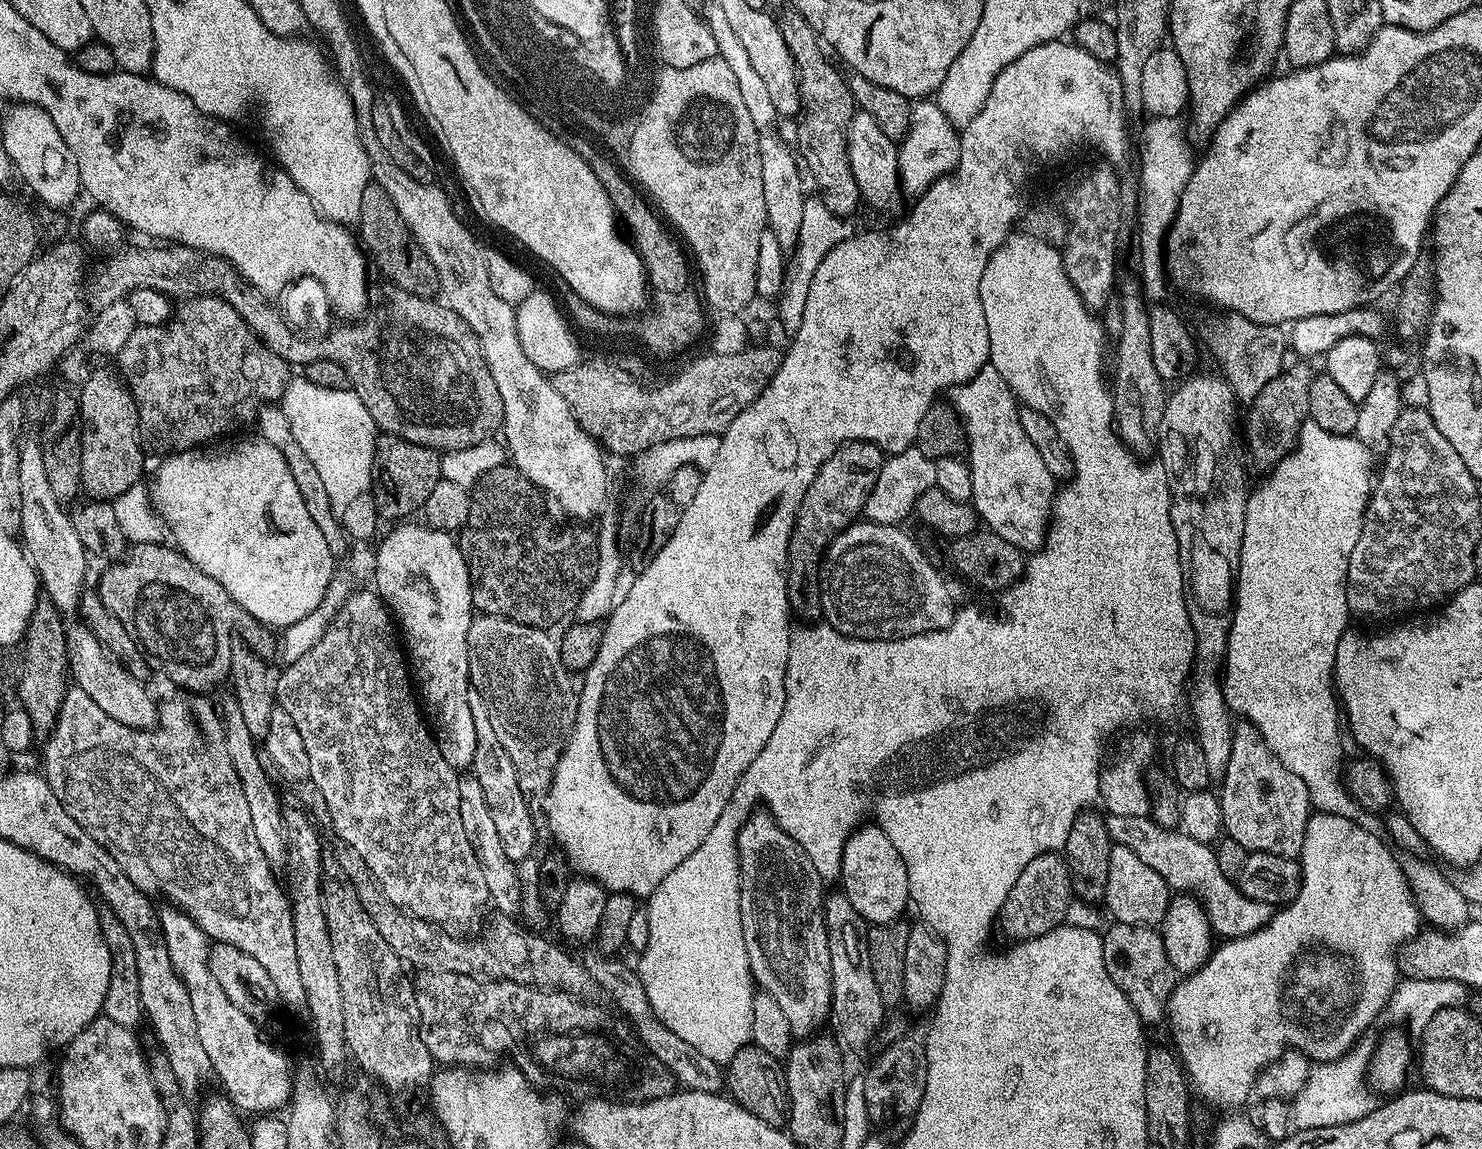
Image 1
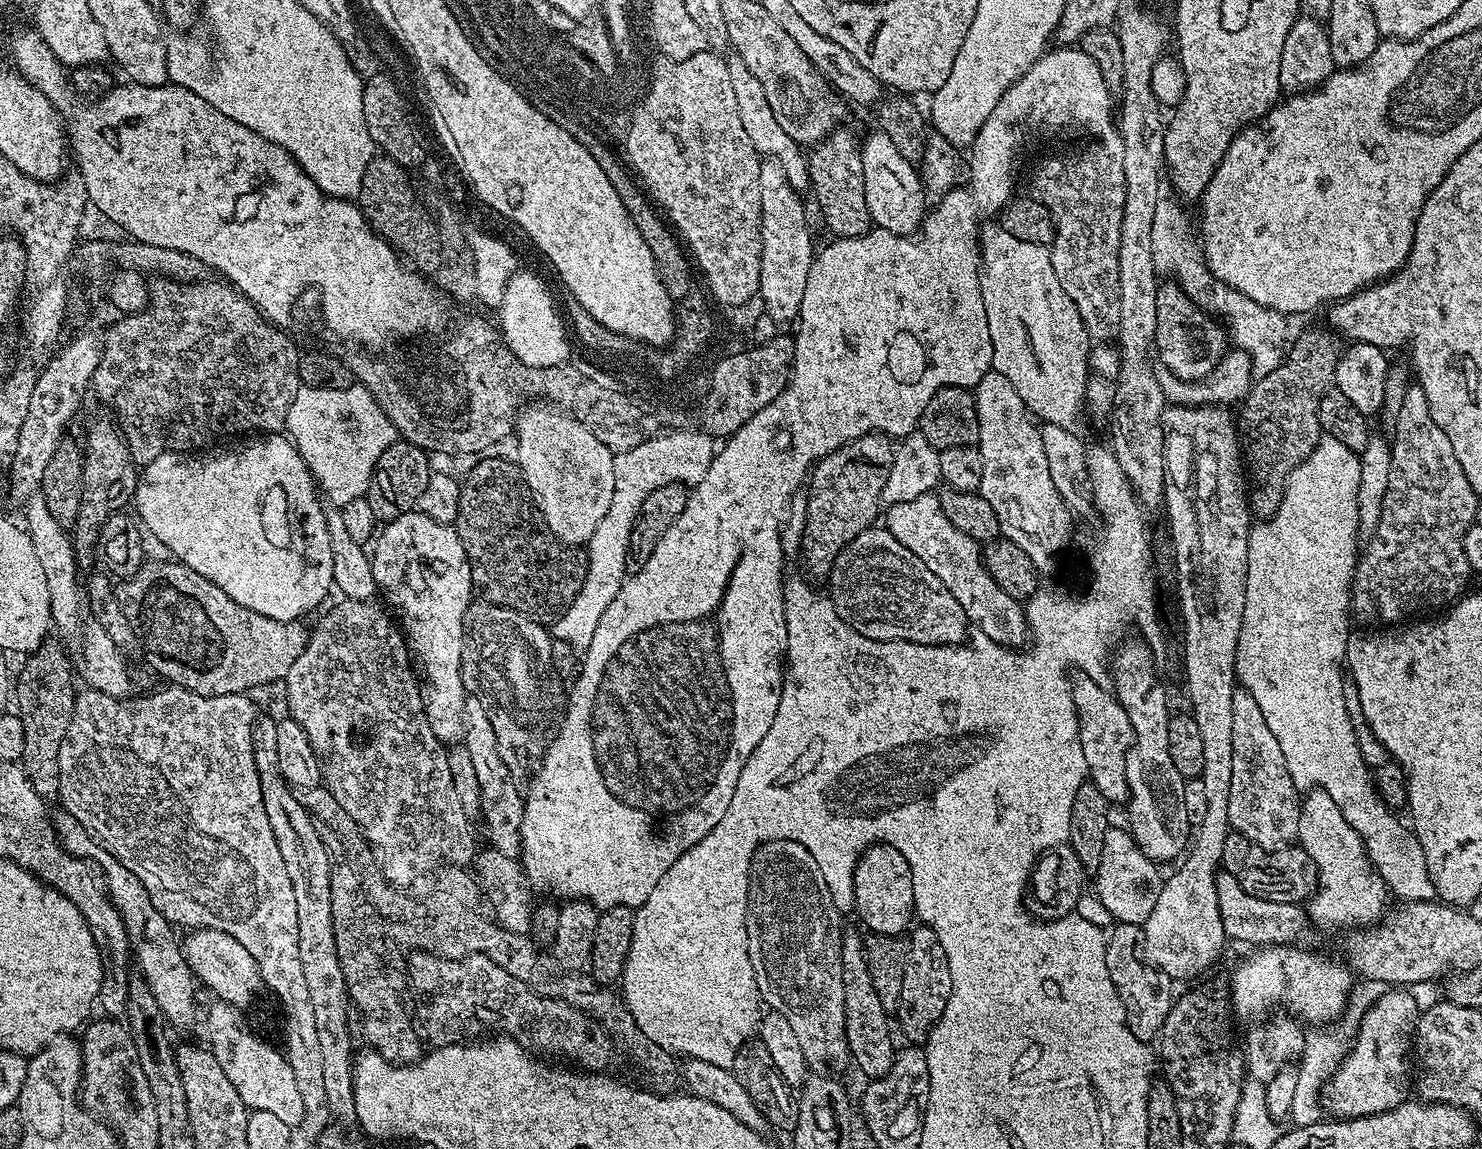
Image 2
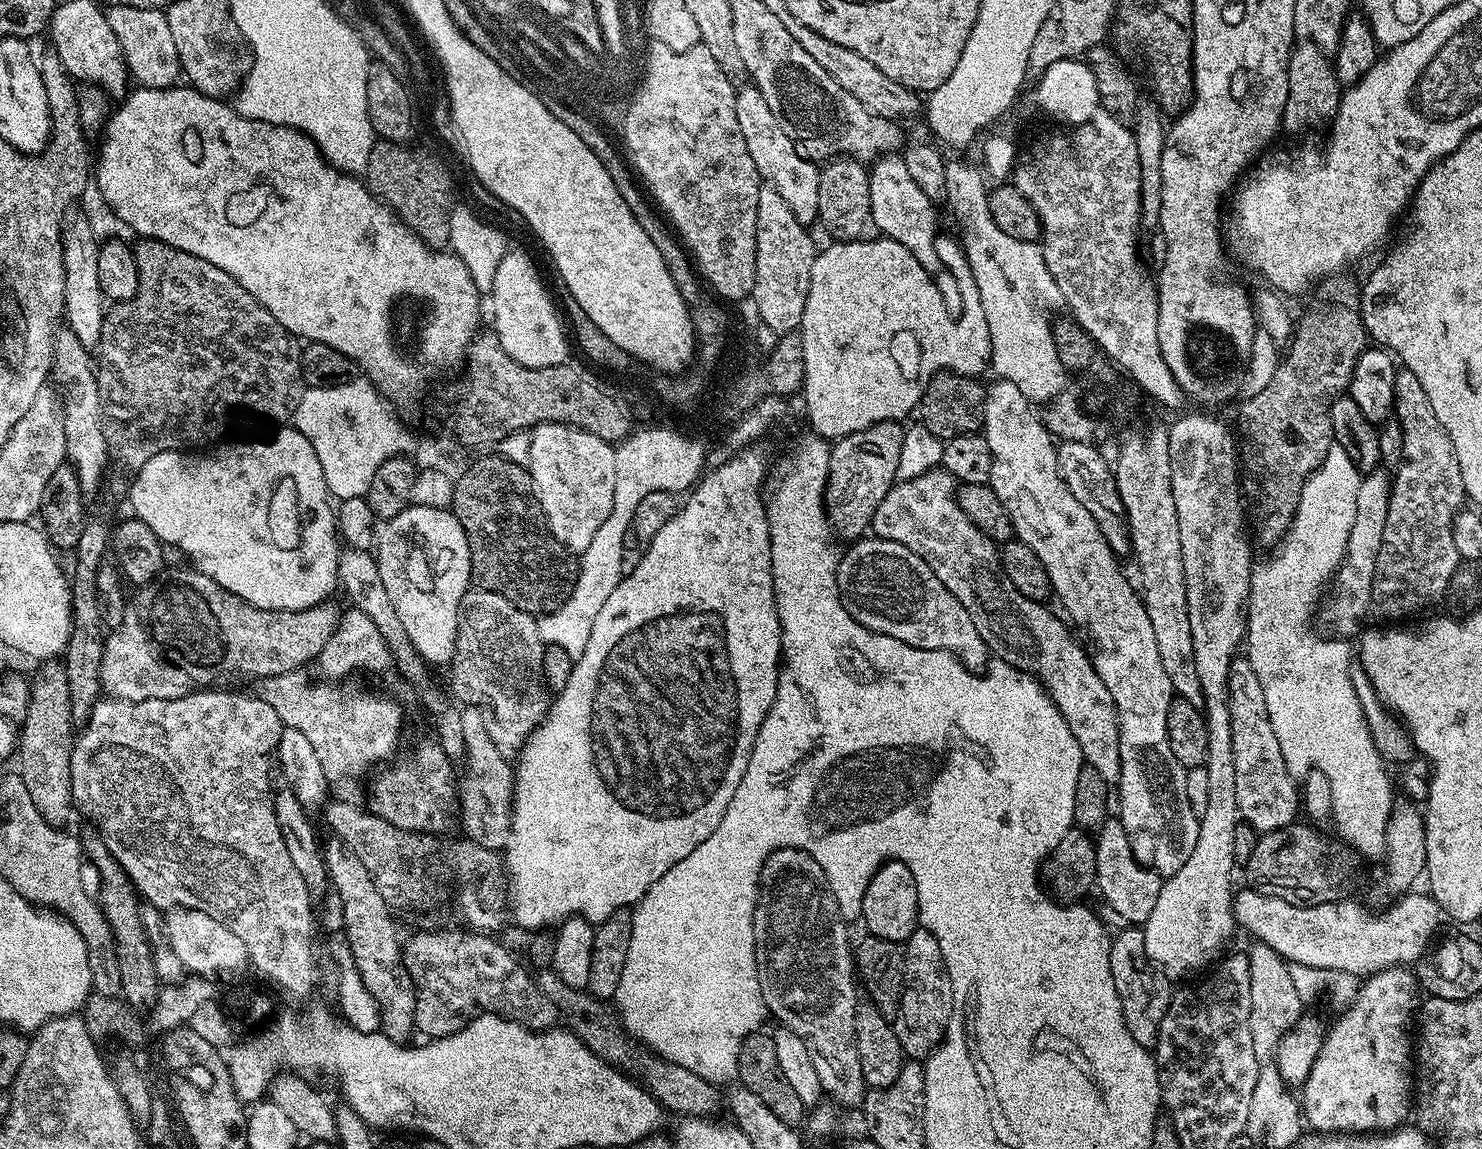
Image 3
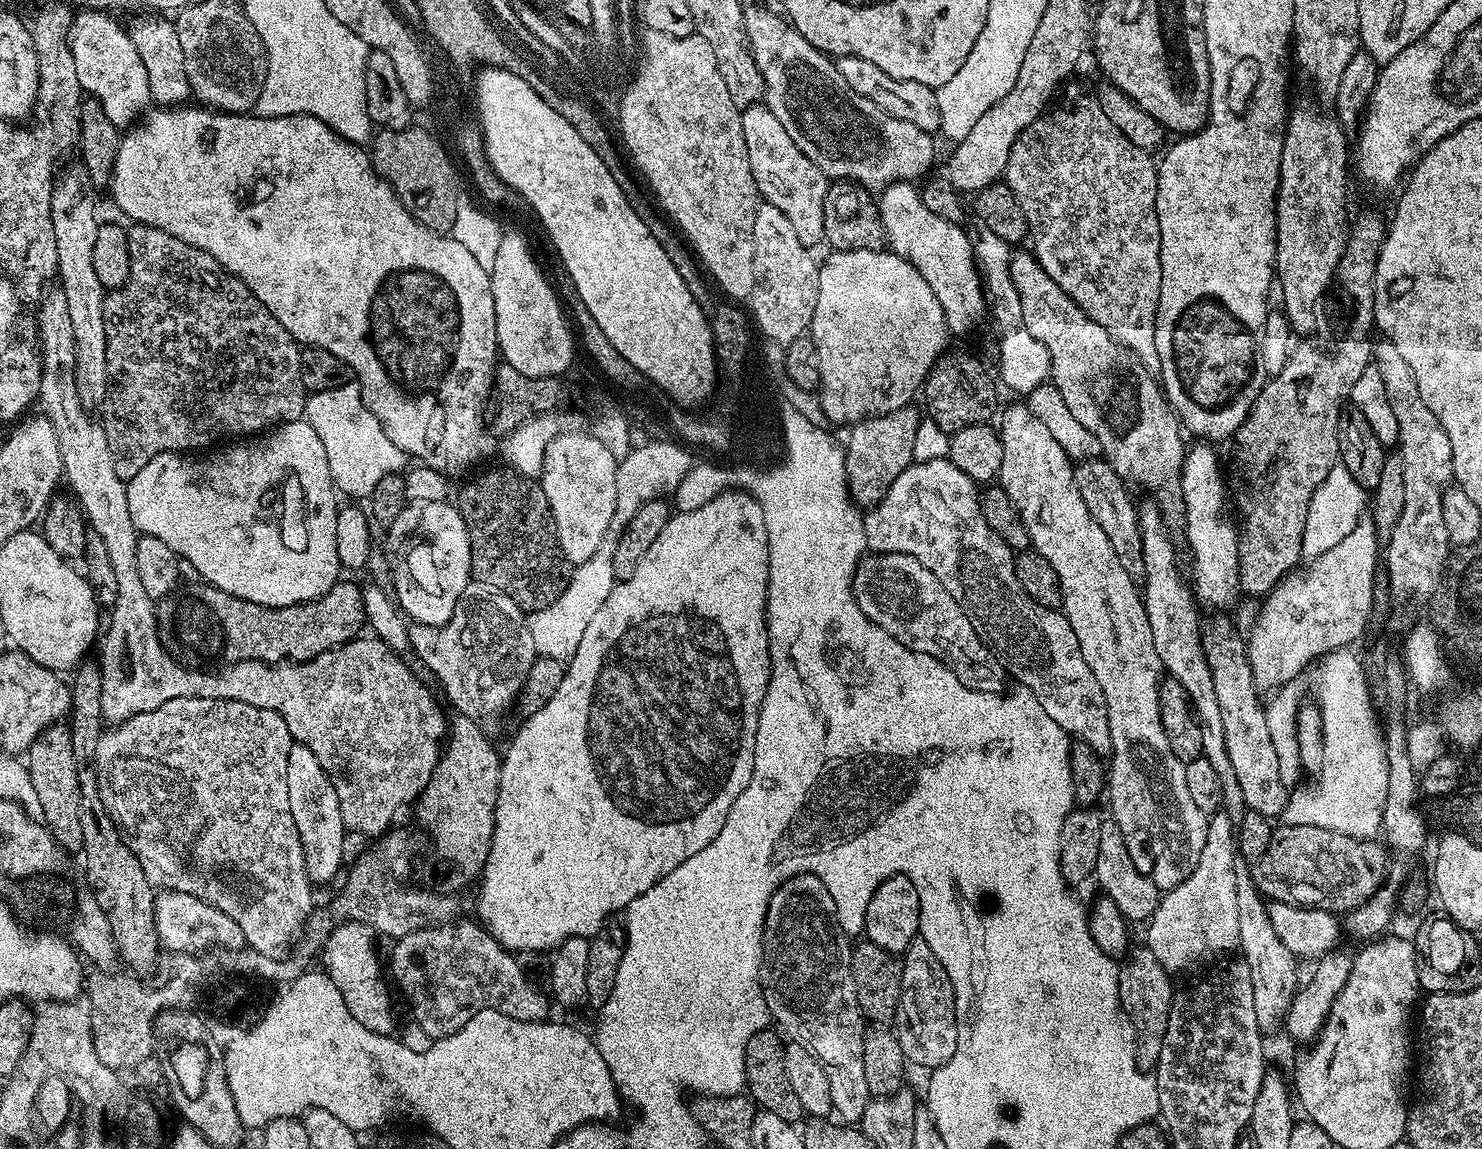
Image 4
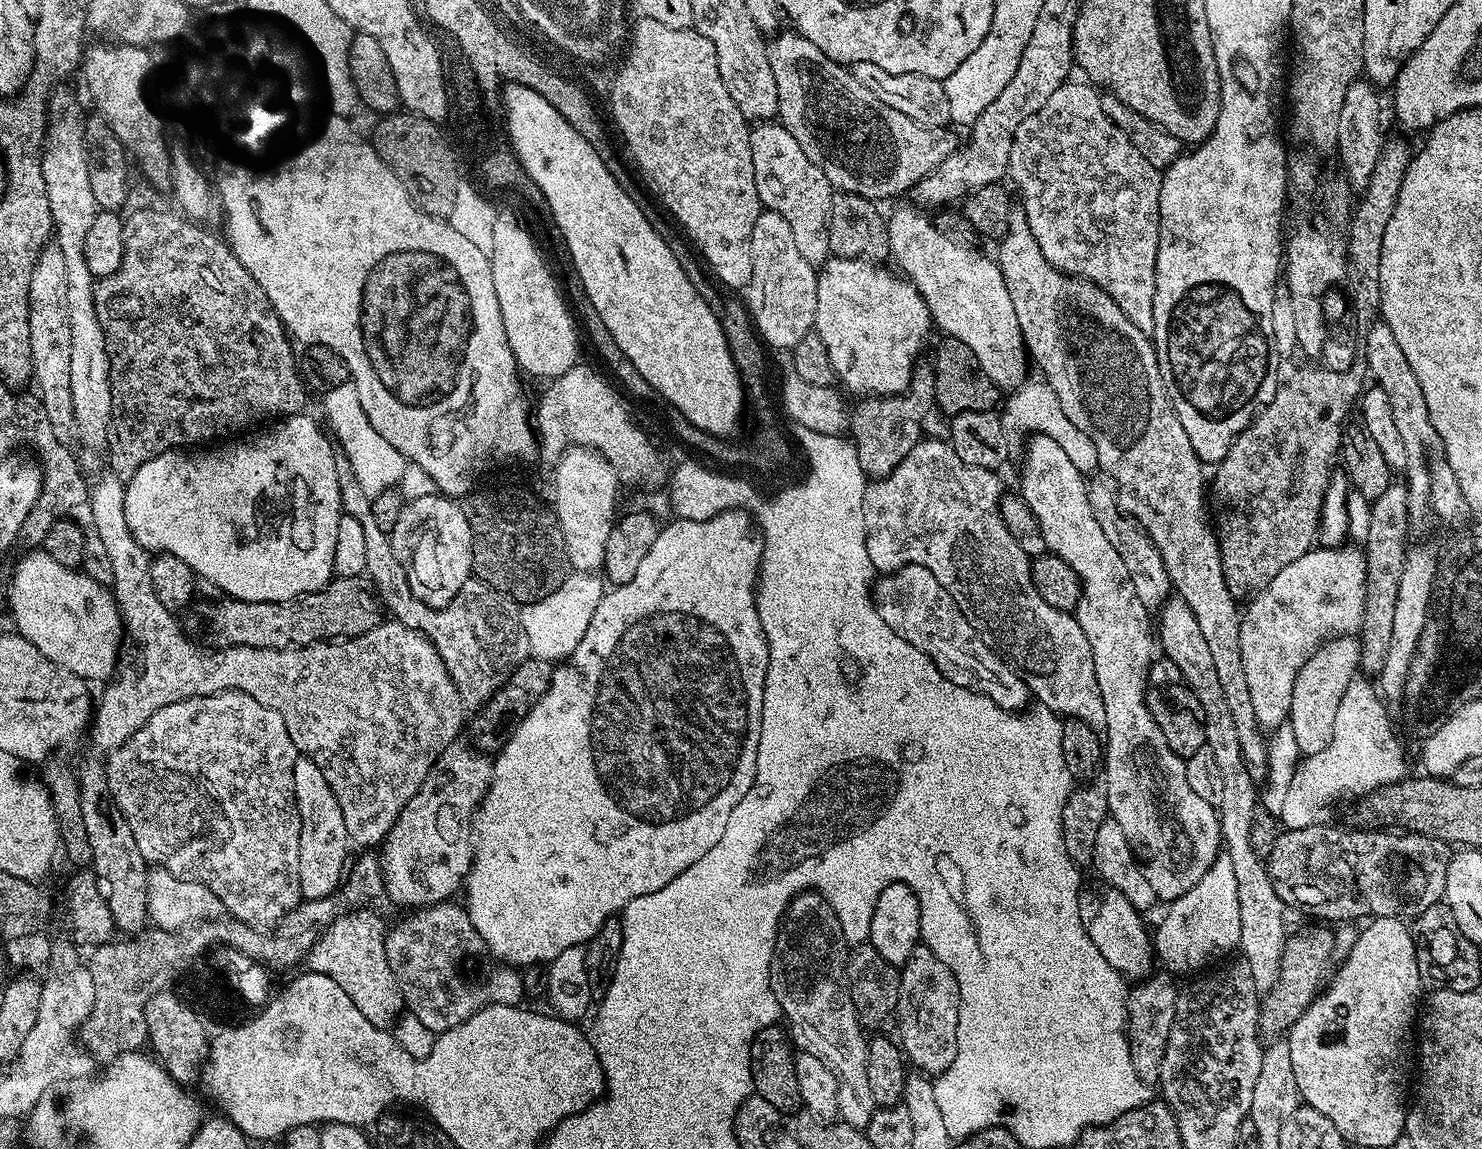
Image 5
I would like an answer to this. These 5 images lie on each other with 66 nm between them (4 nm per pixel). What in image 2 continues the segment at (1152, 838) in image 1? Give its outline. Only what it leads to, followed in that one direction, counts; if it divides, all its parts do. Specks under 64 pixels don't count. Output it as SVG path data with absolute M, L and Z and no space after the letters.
M1223 870L1216 873L1216 889L1224 935L1229 941L1237 940L1240 944L1256 944L1252 946L1291 945L1299 941L1296 939L1303 934L1306 912L1300 904L1270 902L1266 898L1254 898L1254 894L1246 894L1246 890L1242 890L1239 875Z

